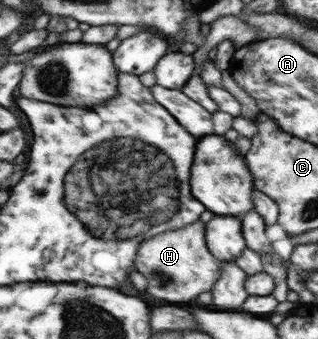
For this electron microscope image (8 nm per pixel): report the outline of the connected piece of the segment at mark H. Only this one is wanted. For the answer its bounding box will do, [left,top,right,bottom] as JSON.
[136,221,223,303]

